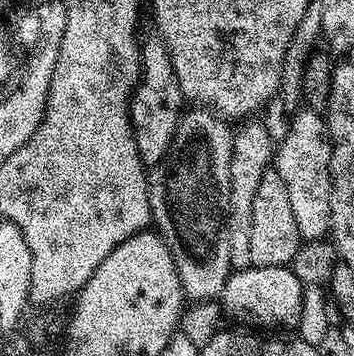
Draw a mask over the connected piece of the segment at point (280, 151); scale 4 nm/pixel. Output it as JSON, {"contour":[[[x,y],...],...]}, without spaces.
{"contour":[[[306,107],[295,114],[297,115],[292,119],[285,137],[281,143],[278,142],[274,154],[273,171],[279,175],[287,188],[291,211],[295,216],[295,225],[299,229],[302,240],[320,240],[330,230],[332,181],[329,167],[331,159],[329,127],[322,114]]]}

